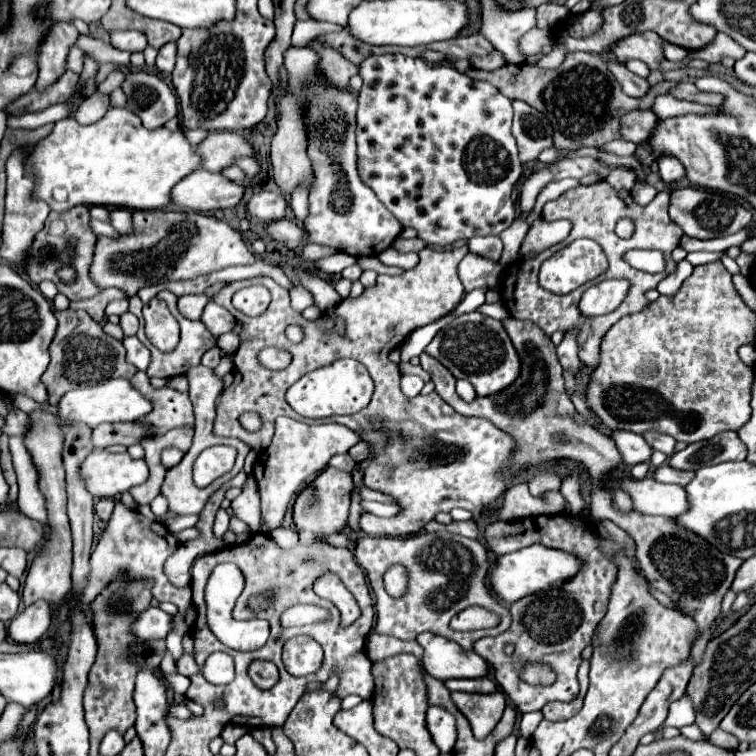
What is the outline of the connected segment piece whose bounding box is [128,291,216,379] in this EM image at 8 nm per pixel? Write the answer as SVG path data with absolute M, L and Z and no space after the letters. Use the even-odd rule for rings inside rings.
M160 291L158 295L156 295L158 299L162 299L162 301L166 301L166 305L168 305L168 309L170 309L170 313L178 319L178 323L180 323L180 343L178 343L178 347L172 351L172 353L160 353L148 339L146 339L146 335L144 335L144 323L142 323L142 301L134 295L134 297L130 297L128 301L130 301L130 307L128 307L128 311L130 313L134 313L138 319L140 319L140 329L138 329L138 339L150 349L150 353L152 353L152 361L150 361L150 365L148 365L148 369L146 369L146 373L150 375L150 377L164 377L164 379L172 379L172 377L178 377L178 375L184 375L190 367L196 367L196 365L200 365L200 357L210 349L210 347L214 347L216 345L216 339L208 333L208 329L204 327L204 323L200 323L200 321L190 321L190 319L184 319L180 313L178 313L178 309L176 309L176 295L174 293L170 293L170 291Z

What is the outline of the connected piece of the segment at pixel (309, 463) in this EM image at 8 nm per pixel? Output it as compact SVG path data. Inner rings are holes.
M290 417L276 419L276 433L274 433L272 445L258 457L256 467L252 471L254 479L258 483L258 491L260 491L260 513L262 513L260 529L264 533L268 533L268 531L274 531L276 527L280 527L294 493L304 483L308 483L314 475L324 471L328 467L330 457L346 453L358 441L360 441L360 437L354 431L350 431L348 427L338 425L338 423L306 425L306 423L294 421Z

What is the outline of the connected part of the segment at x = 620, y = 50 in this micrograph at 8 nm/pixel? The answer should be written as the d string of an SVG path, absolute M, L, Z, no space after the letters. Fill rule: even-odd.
M654 31L628 35L628 37L620 39L620 43L616 43L616 47L610 47L608 51L612 55L616 55L616 59L620 63L626 63L626 61L632 61L632 59L640 59L652 71L658 69L658 63L664 57L664 53L662 53L662 39Z

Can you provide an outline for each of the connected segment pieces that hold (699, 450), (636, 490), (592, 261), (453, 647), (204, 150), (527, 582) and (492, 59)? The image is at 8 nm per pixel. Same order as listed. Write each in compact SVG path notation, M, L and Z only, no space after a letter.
M724 431L708 441L690 443L682 451L676 451L668 465L682 471L696 471L700 467L710 467L716 463L726 461L744 461L746 459L746 447L738 439L734 431Z
M626 477L616 483L616 487L632 497L632 509L642 515L674 517L688 509L686 493L680 485L666 485L652 477L644 477L640 481Z
M576 239L542 263L540 285L556 295L568 295L606 269L608 261L600 245L590 239Z
M420 633L416 641L422 645L422 665L428 675L446 681L452 677L484 677L488 661L474 651L464 651L458 643L434 633Z
M214 131L196 147L196 153L200 155L206 171L220 173L236 159L252 155L252 147L232 131Z
M530 545L530 547L524 547L520 551L514 551L496 559L490 571L490 587L492 587L492 593L500 601L514 603L520 597L562 585L564 581L572 579L572 575L576 575L580 565L582 563L574 555L568 555L560 549L550 549L544 545Z
M492 51L492 55L480 55L480 57L476 55L476 59L470 59L470 65L478 67L478 69L492 71L492 69L498 69L498 67L506 65L506 59L500 51Z

